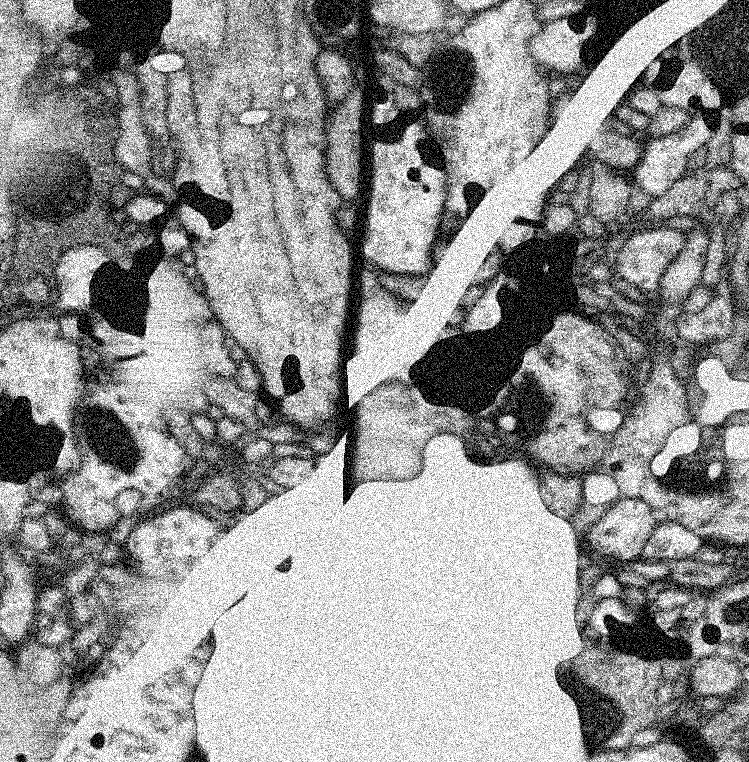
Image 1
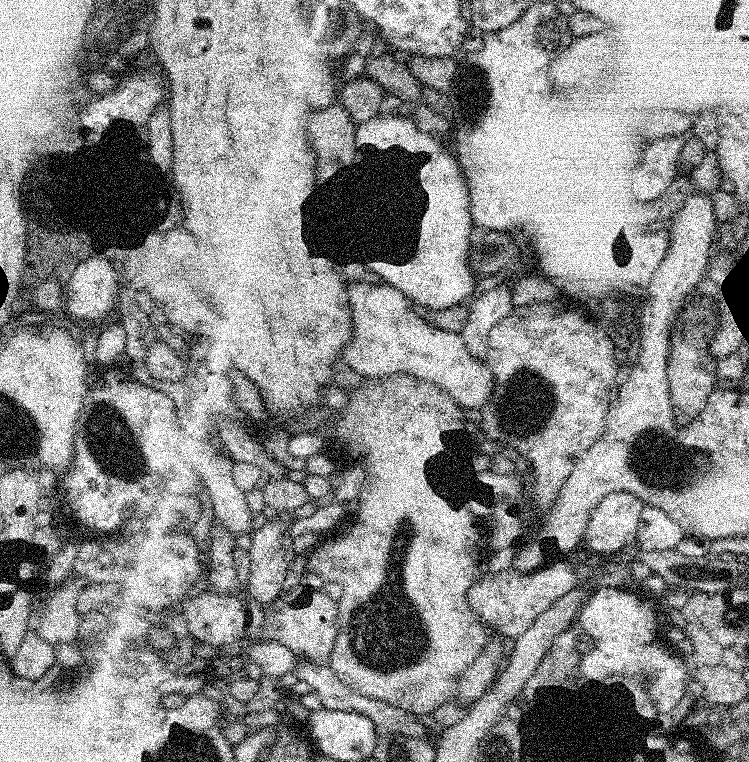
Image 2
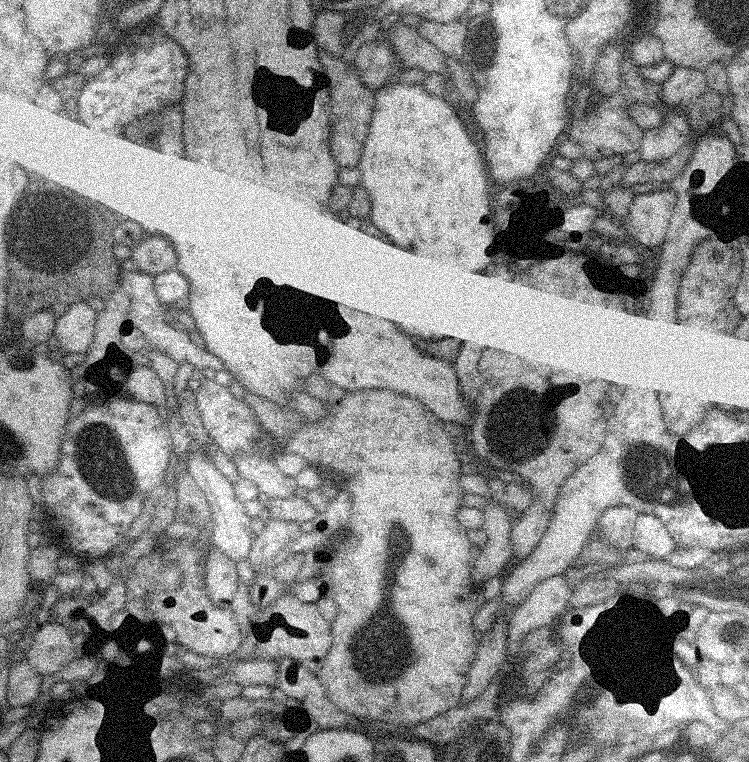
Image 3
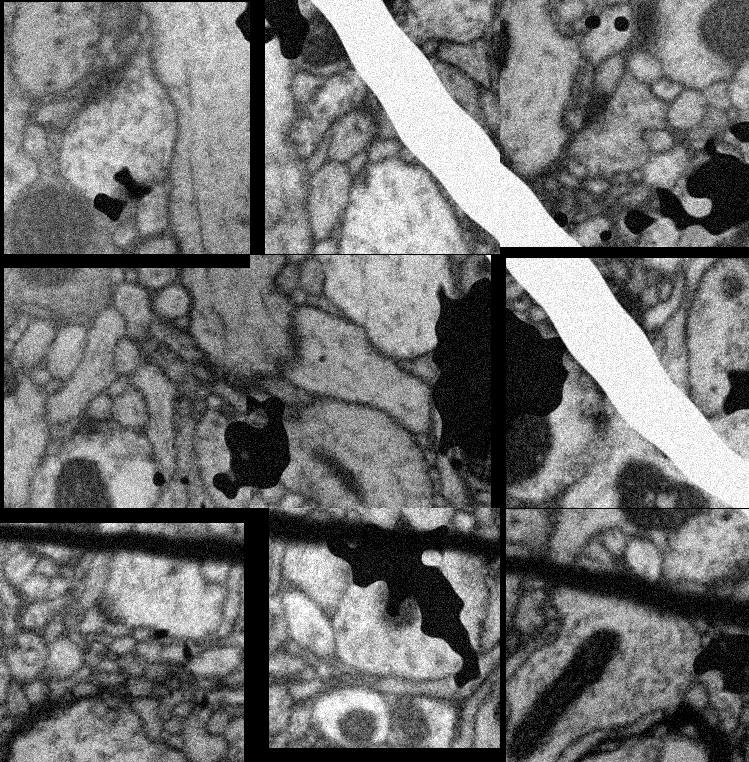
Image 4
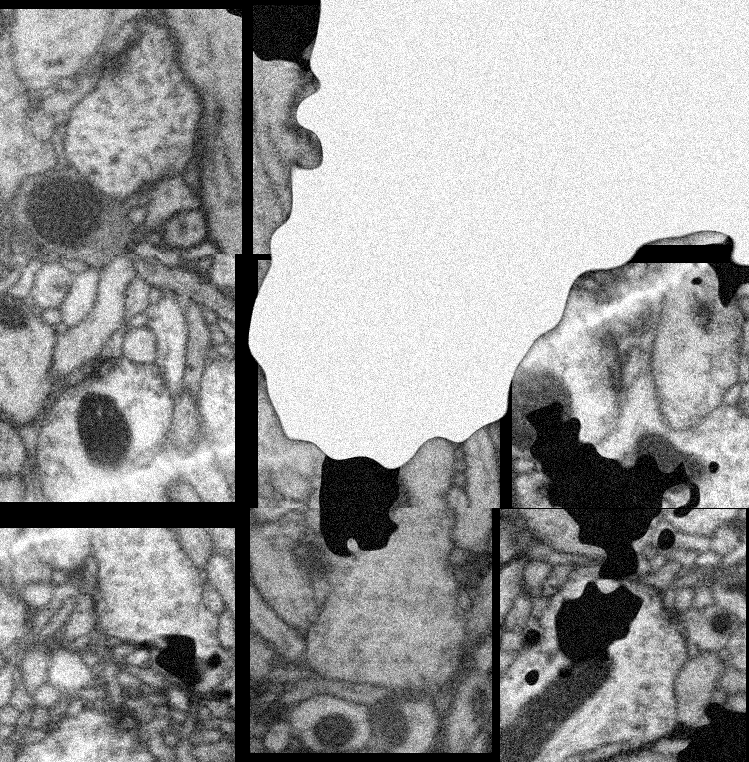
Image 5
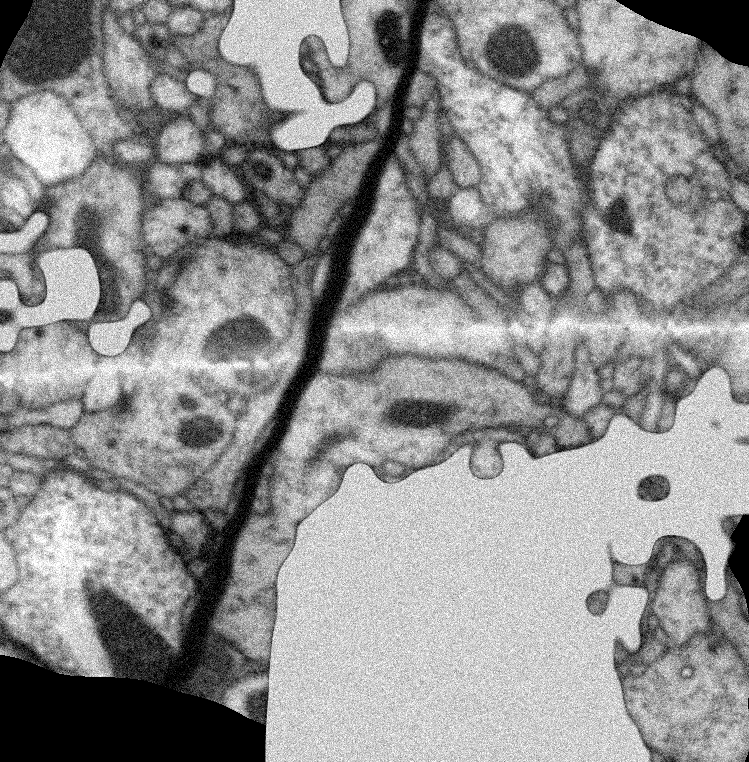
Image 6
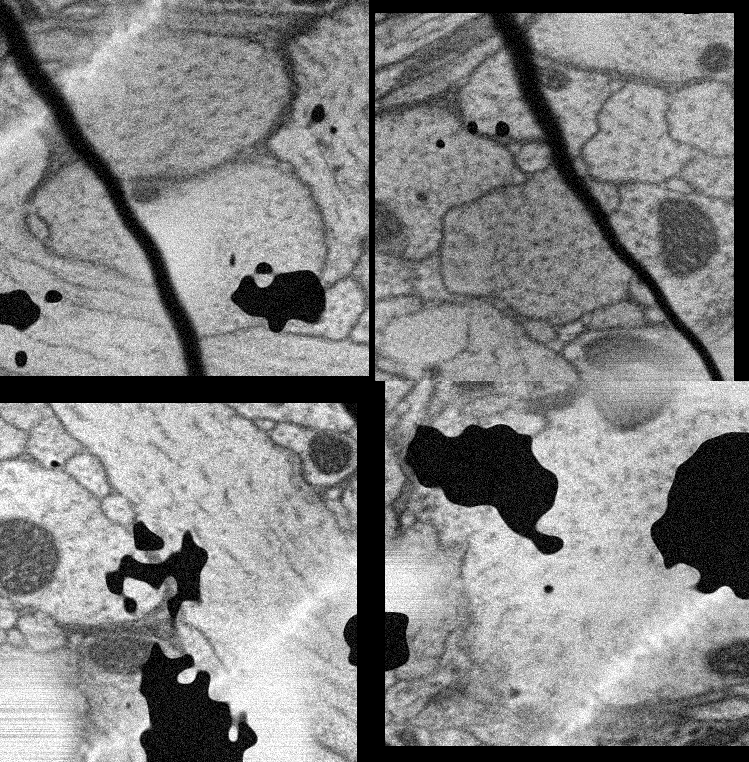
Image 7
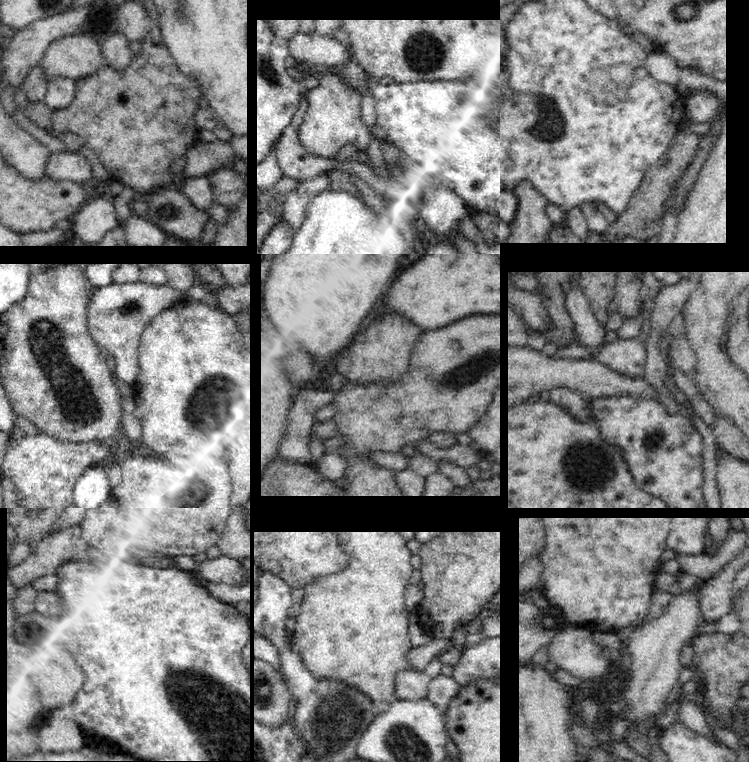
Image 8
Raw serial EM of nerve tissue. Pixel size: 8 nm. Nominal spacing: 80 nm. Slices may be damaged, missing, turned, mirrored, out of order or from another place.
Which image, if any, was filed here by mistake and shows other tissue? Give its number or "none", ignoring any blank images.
7

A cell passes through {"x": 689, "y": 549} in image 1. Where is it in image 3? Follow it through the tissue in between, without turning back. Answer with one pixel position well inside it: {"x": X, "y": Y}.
{"x": 650, "y": 536}

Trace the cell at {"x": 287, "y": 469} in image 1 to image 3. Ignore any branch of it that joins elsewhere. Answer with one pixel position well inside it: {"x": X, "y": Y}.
{"x": 297, "y": 509}

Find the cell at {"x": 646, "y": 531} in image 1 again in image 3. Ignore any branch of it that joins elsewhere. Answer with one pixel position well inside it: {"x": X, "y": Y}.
{"x": 618, "y": 522}

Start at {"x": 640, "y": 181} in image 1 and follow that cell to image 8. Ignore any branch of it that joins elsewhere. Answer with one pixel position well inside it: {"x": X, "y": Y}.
{"x": 92, "y": 223}

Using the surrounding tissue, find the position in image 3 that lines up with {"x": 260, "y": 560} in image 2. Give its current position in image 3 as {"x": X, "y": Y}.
{"x": 256, "y": 574}

